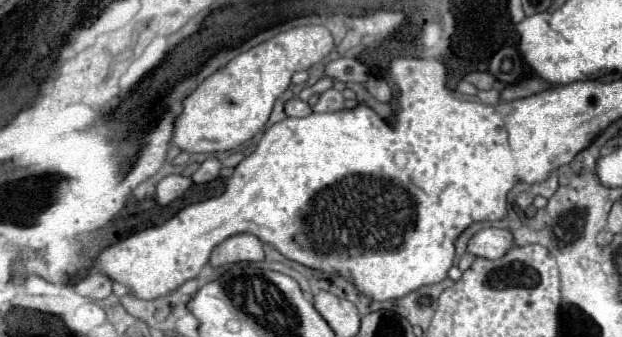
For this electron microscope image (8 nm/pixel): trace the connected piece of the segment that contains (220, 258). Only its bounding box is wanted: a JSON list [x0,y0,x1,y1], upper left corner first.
[211,233,263,267]

